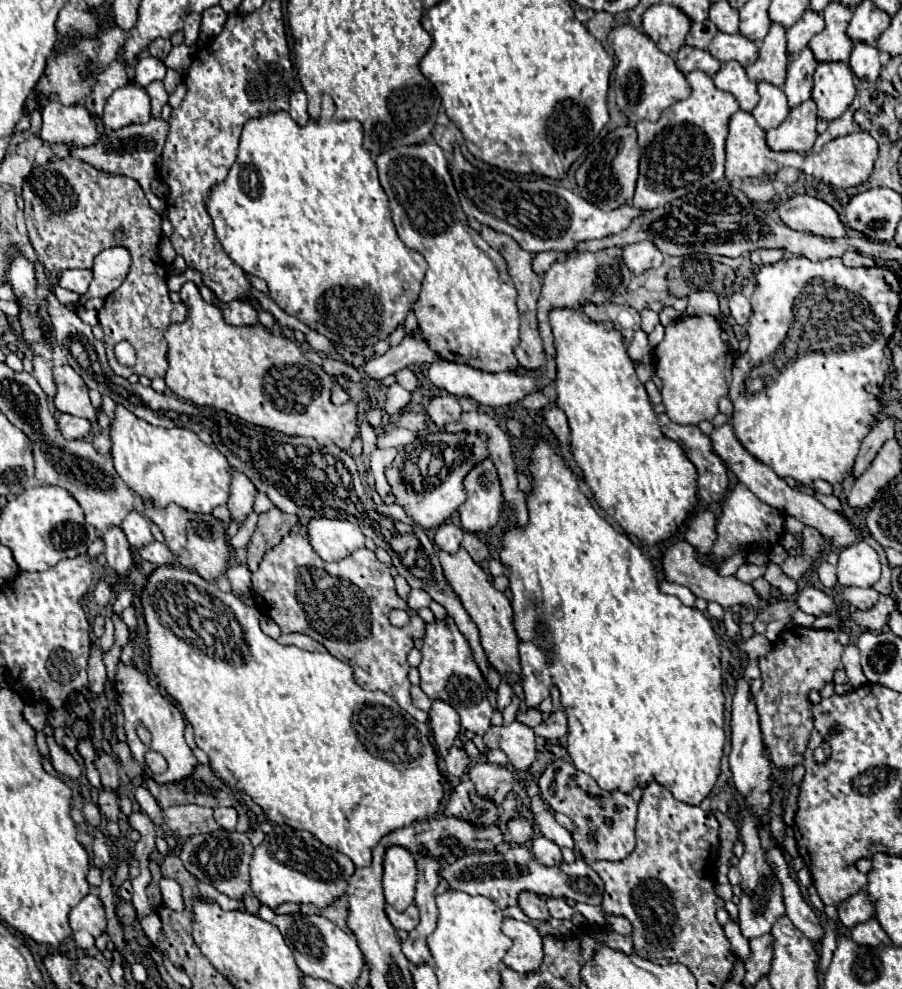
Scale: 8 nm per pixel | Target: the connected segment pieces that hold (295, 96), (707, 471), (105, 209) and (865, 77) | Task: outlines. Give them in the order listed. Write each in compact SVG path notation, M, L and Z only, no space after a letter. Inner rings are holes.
M304 91L292 93L292 97L290 97L290 115L292 115L292 119L296 119L296 123L300 123L300 125L308 123L310 115L308 115L308 111L306 111L306 93L304 93Z
M666 413L658 415L662 433L674 441L678 441L688 459L698 469L698 495L706 503L716 503L726 497L726 485L728 485L728 467L724 461L714 453L712 439L704 435L698 425L678 425L670 421Z
M66 157L36 165L24 179L22 199L28 239L46 271L90 269L102 249L116 245L130 251L132 265L128 277L104 299L104 307L98 311L98 321L104 327L108 363L122 377L130 377L132 373L150 379L164 377L168 369L164 331L168 325L186 319L186 307L172 303L168 297L164 261L158 255L158 241L162 239L160 217L148 205L142 187L130 177L110 175L86 161ZM120 341L128 341L136 351L136 363L132 367L120 365L114 355L114 345Z
M856 43L848 65L860 81L874 83L880 77L880 51L876 47L868 47L866 43Z

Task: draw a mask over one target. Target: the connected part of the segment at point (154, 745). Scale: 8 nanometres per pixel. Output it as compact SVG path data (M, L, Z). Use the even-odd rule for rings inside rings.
M122 663L118 665L118 671L116 671L116 691L120 695L120 707L122 707L122 713L124 713L124 727L126 727L126 741L136 757L136 761L142 765L142 769L160 785L164 783L178 783L178 781L184 781L188 779L198 761L192 753L192 749L186 745L184 741L184 719L182 719L182 713L180 709L164 695L158 693L158 689L154 689L150 683L148 683L148 677L144 673L140 673L136 667L124 667ZM138 725L144 725L150 733L152 733L152 743L150 745L144 745L138 735L136 735L136 729ZM152 749L152 751L158 751L164 755L164 759L168 761L168 771L162 773L162 775L152 775L146 767L146 761L144 761L144 753Z

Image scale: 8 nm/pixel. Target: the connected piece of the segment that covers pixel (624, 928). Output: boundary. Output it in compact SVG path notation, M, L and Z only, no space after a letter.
M610 915L610 917L606 917L606 923L608 923L608 927L610 927L612 931L616 931L616 933L620 933L620 935L630 935L630 933L632 933L632 929L628 929L628 919L624 919L624 917L614 917L614 915Z

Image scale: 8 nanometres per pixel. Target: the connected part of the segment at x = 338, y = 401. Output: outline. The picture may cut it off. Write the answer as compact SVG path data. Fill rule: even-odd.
M332 377L332 397L330 397L330 401L332 401L334 405L344 405L348 399L350 399L350 395L348 395L346 389L338 383L338 377Z

